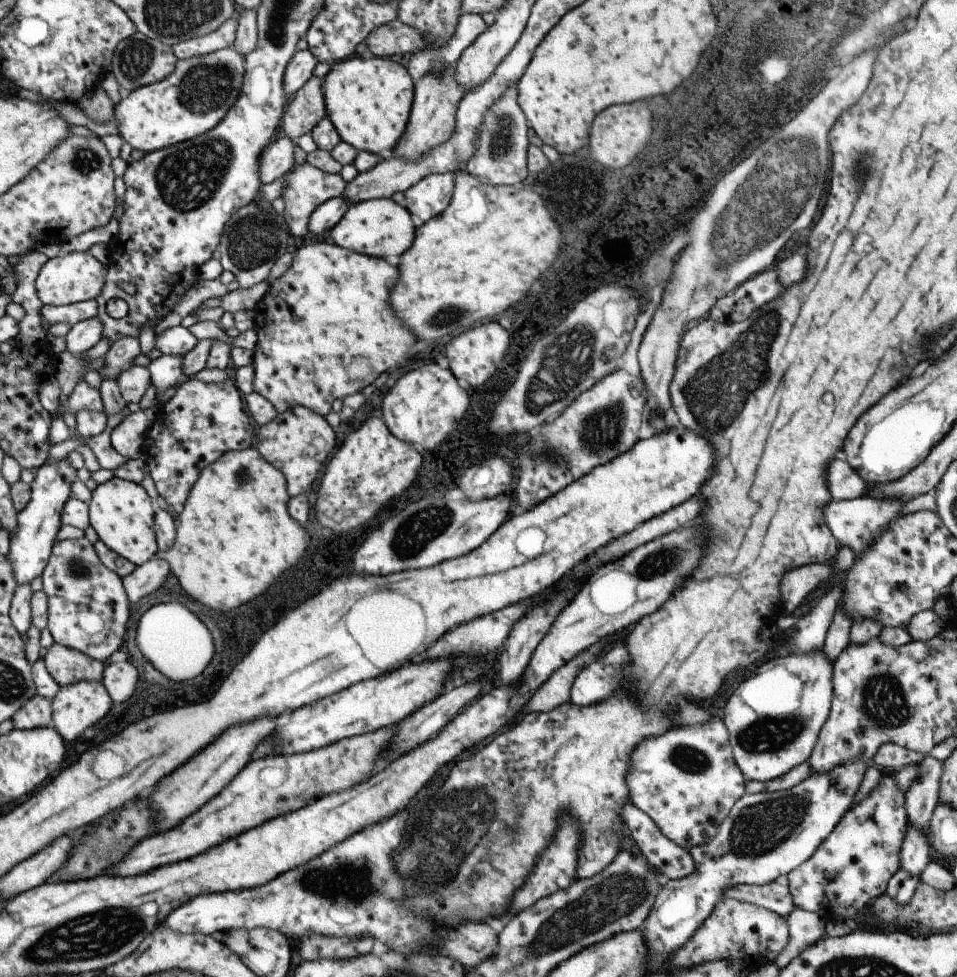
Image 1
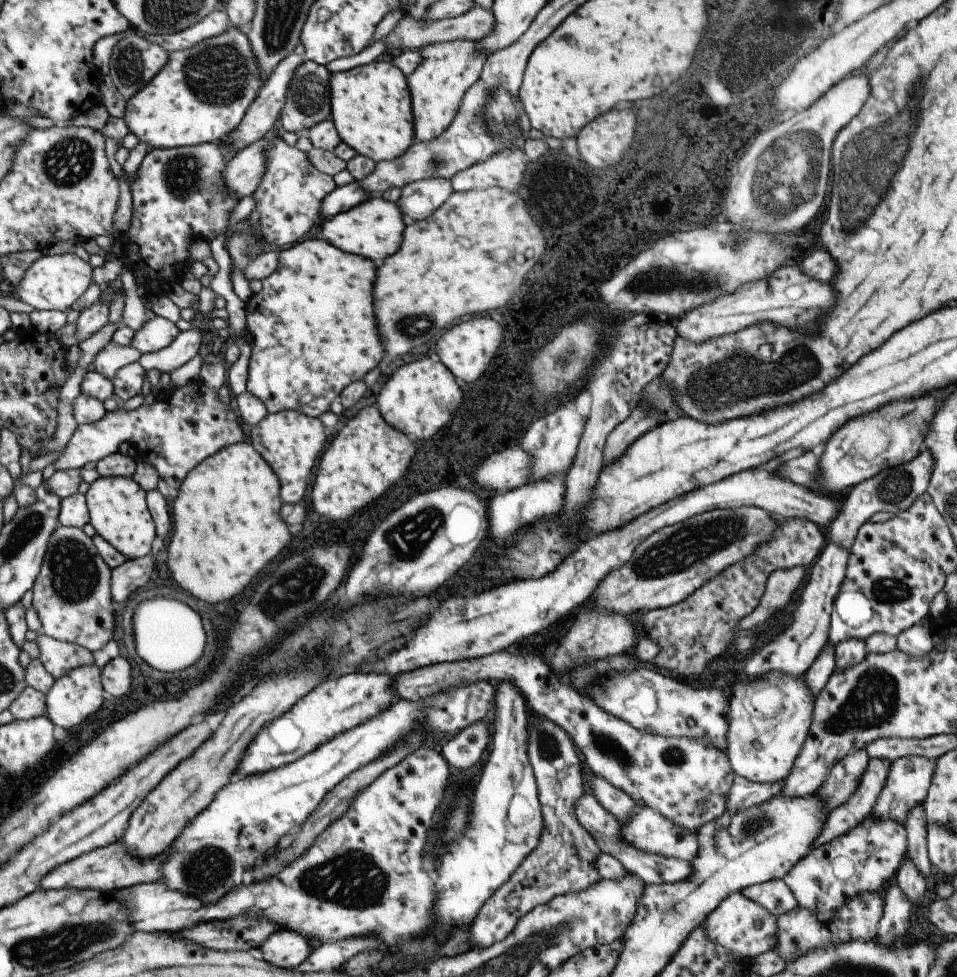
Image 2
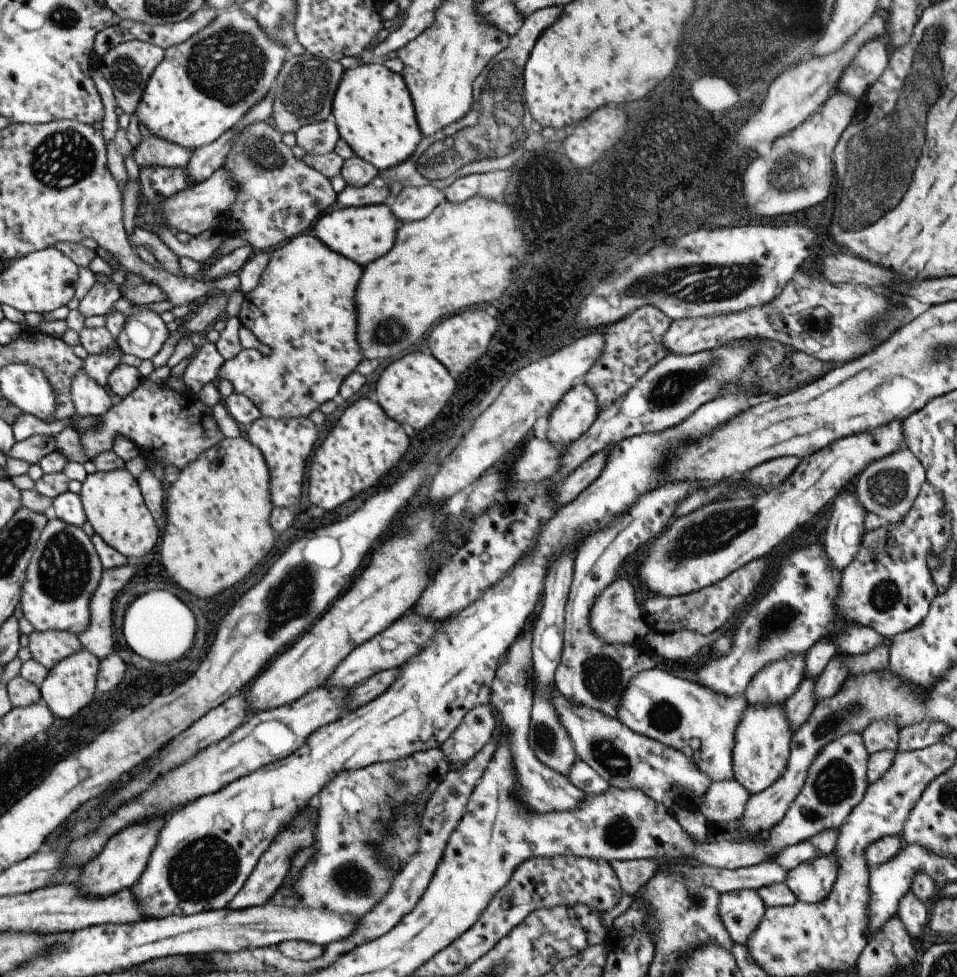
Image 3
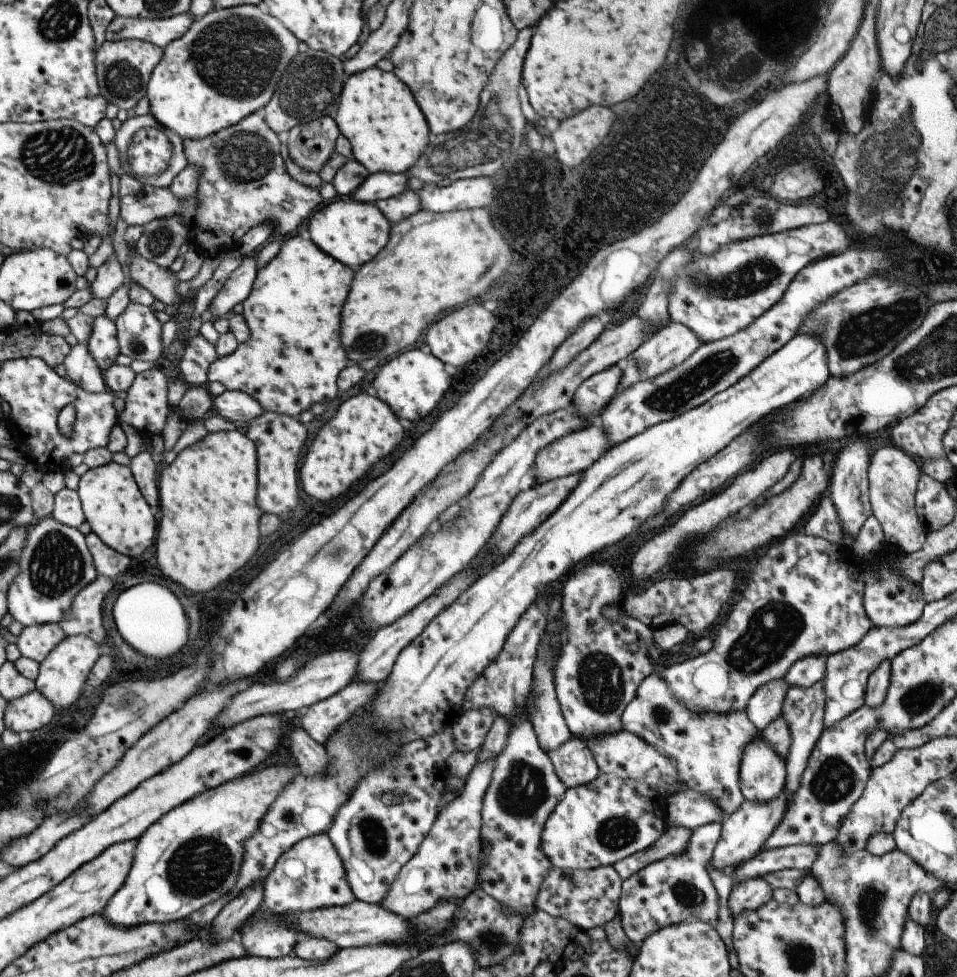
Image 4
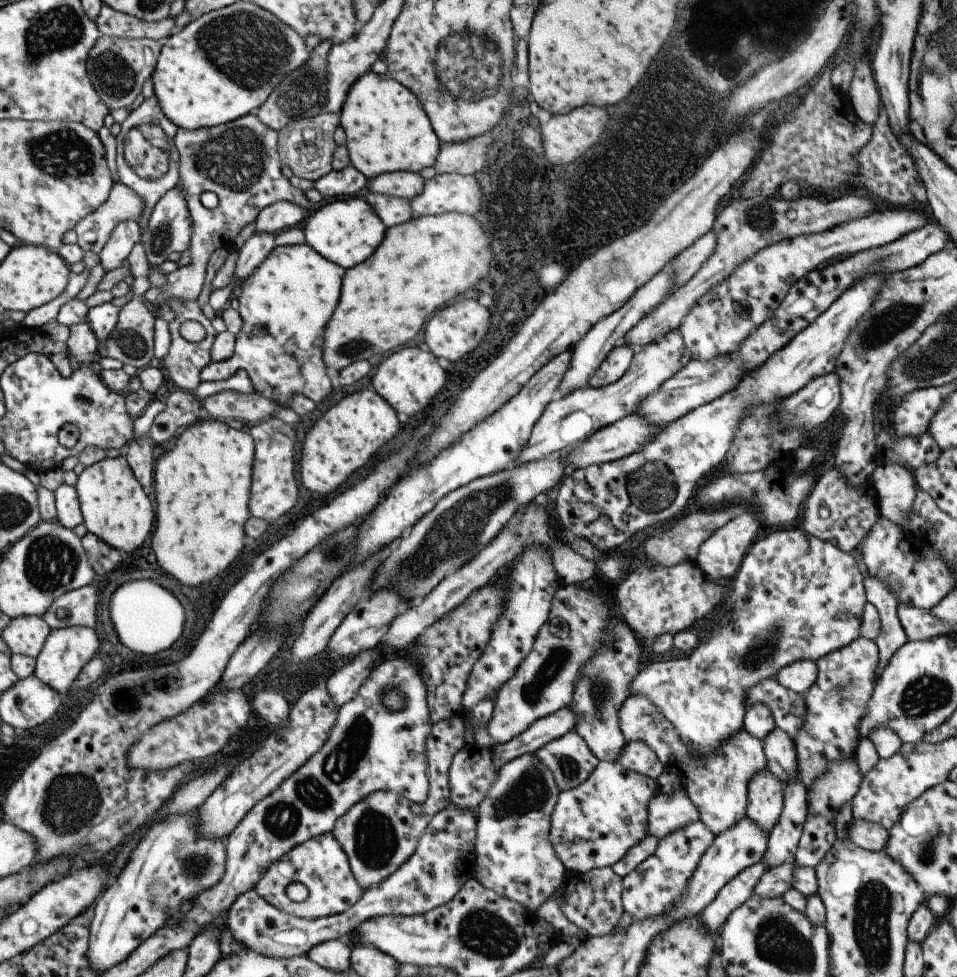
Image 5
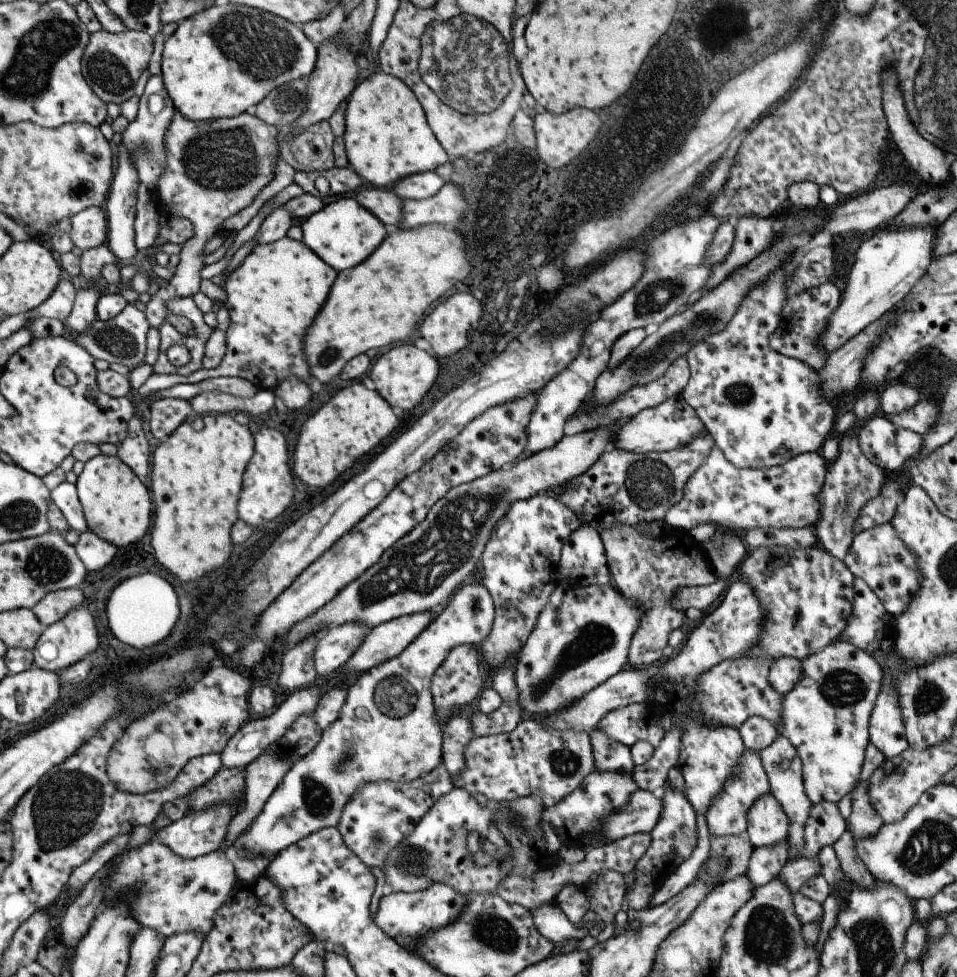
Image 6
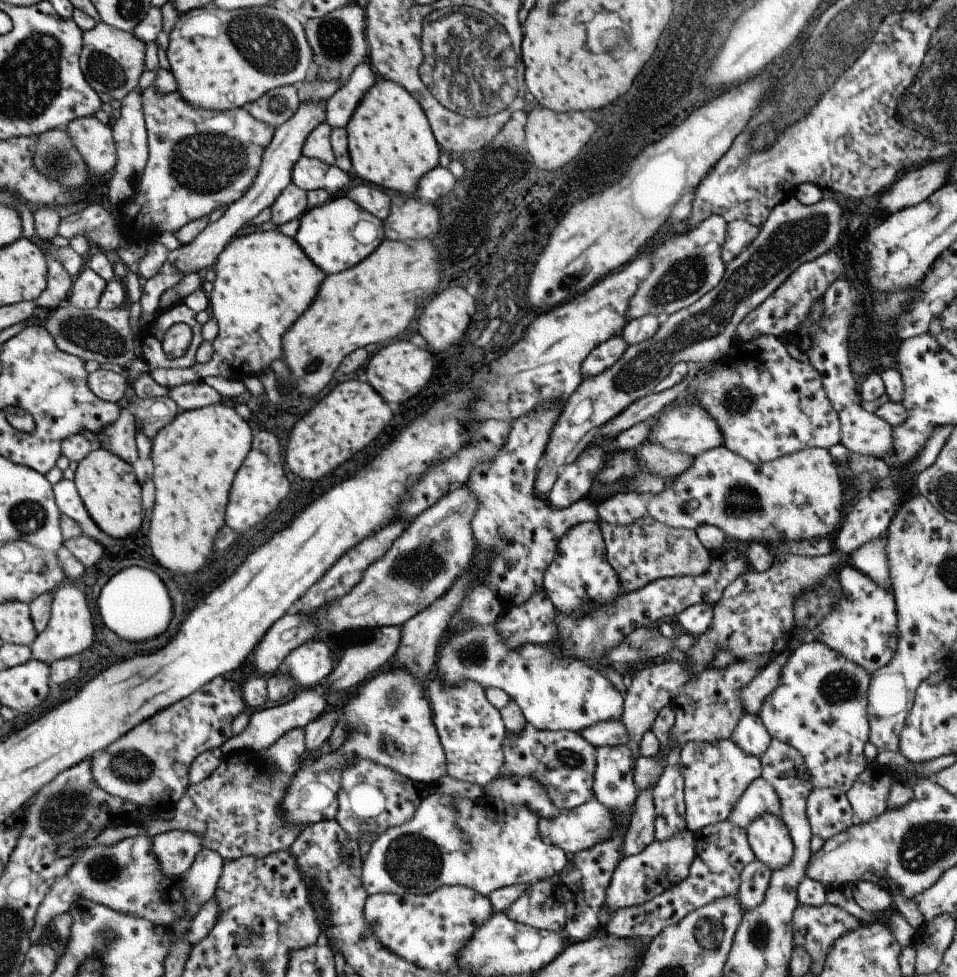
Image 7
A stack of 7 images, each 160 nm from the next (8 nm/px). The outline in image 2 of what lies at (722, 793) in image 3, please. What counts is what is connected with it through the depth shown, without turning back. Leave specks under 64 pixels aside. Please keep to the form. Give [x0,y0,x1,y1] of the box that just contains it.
[726,775,783,810]

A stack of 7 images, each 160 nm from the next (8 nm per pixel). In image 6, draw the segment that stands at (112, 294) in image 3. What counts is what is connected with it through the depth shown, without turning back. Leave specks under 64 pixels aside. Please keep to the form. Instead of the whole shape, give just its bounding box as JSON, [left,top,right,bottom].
[105,139,137,262]

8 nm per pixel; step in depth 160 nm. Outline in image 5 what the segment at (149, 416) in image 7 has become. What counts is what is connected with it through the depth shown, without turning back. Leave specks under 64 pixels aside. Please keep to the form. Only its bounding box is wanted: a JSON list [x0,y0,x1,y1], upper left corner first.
[146,390,202,446]

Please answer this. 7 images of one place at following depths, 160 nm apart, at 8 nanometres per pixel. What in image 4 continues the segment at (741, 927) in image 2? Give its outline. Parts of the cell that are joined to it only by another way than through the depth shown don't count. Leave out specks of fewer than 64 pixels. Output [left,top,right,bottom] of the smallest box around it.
[726,878,772,917]

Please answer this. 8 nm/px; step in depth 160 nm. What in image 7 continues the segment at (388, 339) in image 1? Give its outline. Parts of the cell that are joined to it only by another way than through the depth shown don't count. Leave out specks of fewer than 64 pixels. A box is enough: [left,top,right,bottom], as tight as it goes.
[149,229,325,388]

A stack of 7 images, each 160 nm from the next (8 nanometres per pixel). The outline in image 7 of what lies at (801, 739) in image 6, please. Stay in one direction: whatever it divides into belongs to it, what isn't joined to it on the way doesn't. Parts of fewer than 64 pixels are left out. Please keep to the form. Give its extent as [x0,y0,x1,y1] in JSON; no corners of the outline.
[757,639,870,793]

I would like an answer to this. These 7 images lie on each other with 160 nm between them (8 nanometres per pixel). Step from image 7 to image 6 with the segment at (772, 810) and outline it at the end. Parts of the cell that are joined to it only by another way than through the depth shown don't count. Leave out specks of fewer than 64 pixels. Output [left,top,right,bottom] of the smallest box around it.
[703,749,770,836]

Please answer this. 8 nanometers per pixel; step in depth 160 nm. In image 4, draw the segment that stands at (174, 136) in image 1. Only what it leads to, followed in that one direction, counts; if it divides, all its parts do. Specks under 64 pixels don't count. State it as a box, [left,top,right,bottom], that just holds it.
[144,5,299,140]

